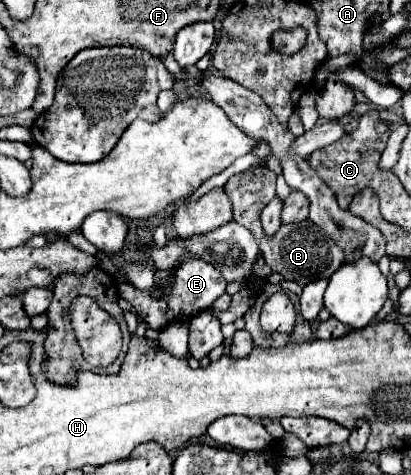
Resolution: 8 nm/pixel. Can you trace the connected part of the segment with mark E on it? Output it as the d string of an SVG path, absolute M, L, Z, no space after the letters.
M187 259L181 265L177 265L173 271L175 271L175 281L165 289L157 287L157 291L153 295L139 291L131 283L119 285L121 297L125 297L133 305L133 311L151 329L161 329L161 327L169 325L171 321L191 321L201 311L209 309L213 305L213 301L225 293L227 283L225 283L223 275L219 273L217 267L211 267L211 263L207 263L203 259Z

